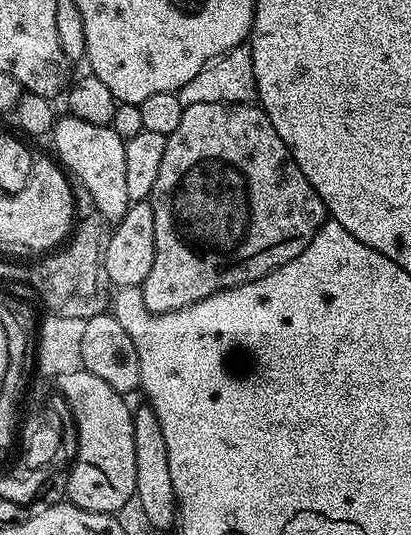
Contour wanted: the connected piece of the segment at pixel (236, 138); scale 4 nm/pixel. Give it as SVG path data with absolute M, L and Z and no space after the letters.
M220 101L219 103L191 103L185 106L183 119L179 119L179 127L171 131L165 139L163 160L159 167L159 179L155 179L151 204L155 211L155 263L151 263L151 272L148 273L144 285L140 286L141 302L149 313L170 313L187 308L191 303L199 303L211 295L224 289L230 289L243 283L251 283L272 269L277 269L283 263L295 259L295 255L302 253L311 243L311 239L319 231L319 227L327 220L327 210L323 199L307 183L303 171L293 161L291 151L279 139L275 127L271 127L271 119L261 110L257 103L234 103Z

